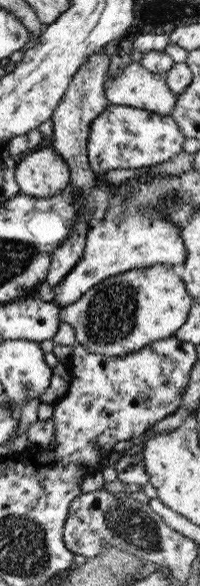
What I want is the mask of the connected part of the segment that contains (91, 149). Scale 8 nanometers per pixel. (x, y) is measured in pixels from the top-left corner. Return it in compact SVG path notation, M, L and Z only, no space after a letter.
M110 104L88 127L88 143L85 147L88 168L96 176L115 169L148 168L184 151L184 141L180 129L169 115Z

